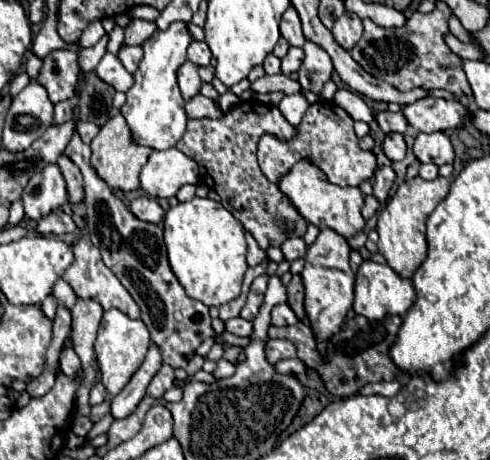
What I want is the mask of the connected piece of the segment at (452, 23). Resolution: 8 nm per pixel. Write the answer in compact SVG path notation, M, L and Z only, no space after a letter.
M452 16L452 18L448 20L448 26L450 26L450 32L452 32L458 40L462 40L462 42L470 42L470 34L464 30L464 26L460 24L460 20L458 20L456 16Z

